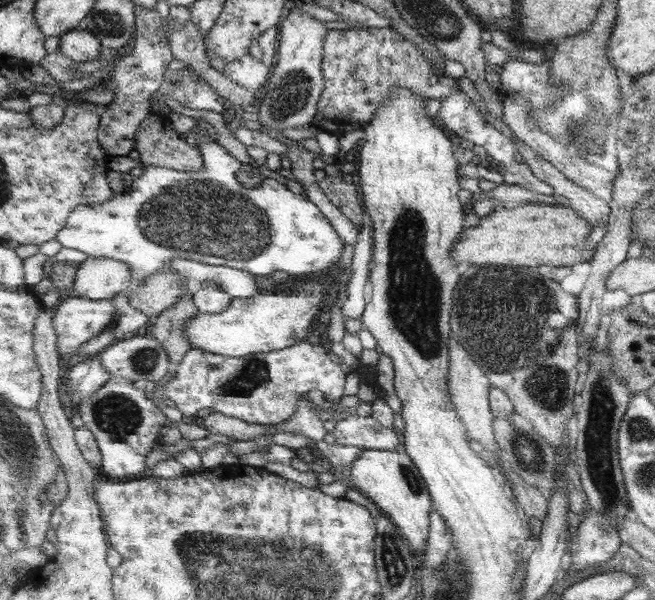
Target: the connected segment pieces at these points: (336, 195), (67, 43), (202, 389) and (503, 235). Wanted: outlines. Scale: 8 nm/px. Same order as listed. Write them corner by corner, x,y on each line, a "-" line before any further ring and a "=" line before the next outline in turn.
325,175
325,178
320,179
317,183
319,183
319,187
323,188
321,191
325,191
325,194
329,195
329,200
339,207
351,221
360,226
364,224
362,200
359,198
357,188
347,177
=
82,26
60,37
60,51
77,62
99,60
103,49
100,39
=
307,340
288,349
245,355
241,358
192,348
176,375
163,386
165,398
175,402
183,417
218,412
251,424
281,424
297,413
302,394
321,391
329,401
343,398
348,371
333,362
327,348
=
543,203
524,204
517,208
496,207
489,215
480,218
479,225
465,229
461,238
453,247
453,258
462,267
467,264
505,265
505,266
573,266
577,262
585,262
593,258
595,248
589,249
589,236
595,229
589,220
585,220
577,210
559,205
551,206

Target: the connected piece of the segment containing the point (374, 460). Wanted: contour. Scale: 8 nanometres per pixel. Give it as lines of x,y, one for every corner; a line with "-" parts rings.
365,450
361,457
352,463
350,471
350,481
345,482
375,503
380,512
400,529
409,545
413,550
417,550
422,558
428,545
430,517
435,507
425,478
411,456
407,452

